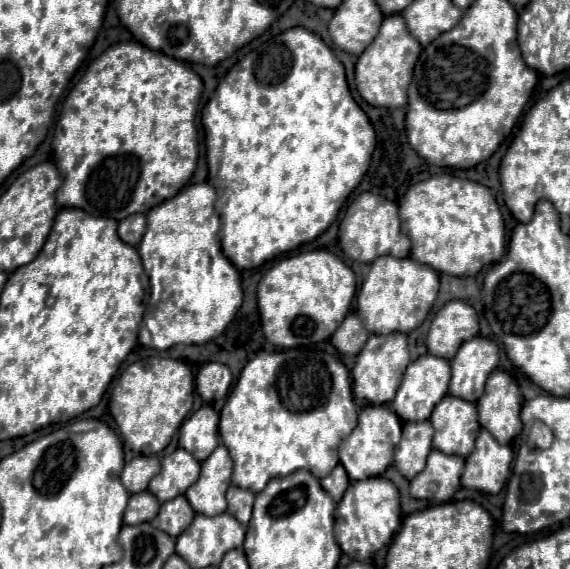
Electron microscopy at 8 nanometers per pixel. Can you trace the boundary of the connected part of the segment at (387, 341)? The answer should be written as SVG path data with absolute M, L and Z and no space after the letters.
M392 332L392 334L386 334L386 336L372 334L368 338L364 350L356 356L356 364L352 368L354 396L370 400L372 404L392 402L408 364L410 364L410 358L408 358L406 334L402 334L402 332Z

